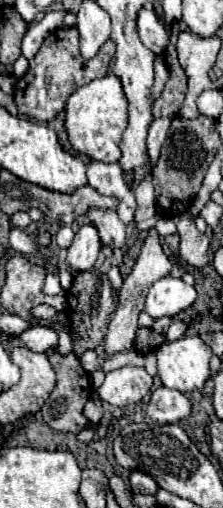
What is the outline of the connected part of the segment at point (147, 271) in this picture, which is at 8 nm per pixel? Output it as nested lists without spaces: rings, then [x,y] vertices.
[[[152,231],[150,237],[142,245],[142,251],[140,251],[140,255],[136,259],[136,265],[134,265],[132,273],[124,279],[124,285],[120,289],[118,307],[114,311],[114,317],[112,317],[110,325],[108,325],[106,339],[104,339],[104,351],[106,351],[106,355],[134,349],[134,337],[136,337],[136,329],[138,329],[138,315],[144,311],[144,301],[146,301],[148,289],[150,289],[150,285],[154,281],[158,281],[164,275],[168,275],[170,269],[172,269],[172,263],[168,261],[168,257],[164,255],[164,251],[162,251],[162,247],[158,243],[158,233]]]

